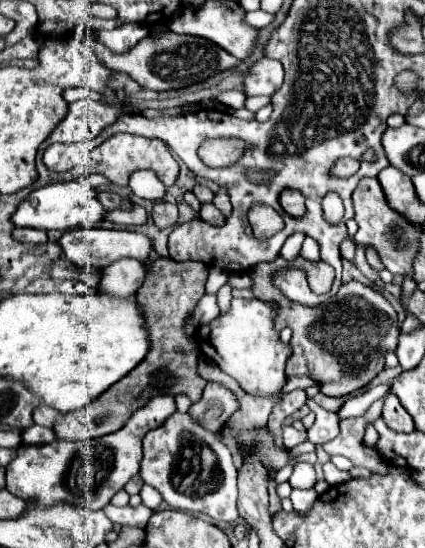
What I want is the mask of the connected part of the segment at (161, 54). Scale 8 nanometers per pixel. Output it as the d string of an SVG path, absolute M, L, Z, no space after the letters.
M170 29L158 33L158 35L148 35L146 39L142 39L132 51L128 51L126 55L114 55L110 53L106 47L102 47L100 41L88 37L86 45L100 55L102 63L108 69L116 69L116 71L124 71L128 73L142 89L150 89L150 91L176 91L176 89L184 89L188 85L194 85L198 81L204 81L206 77L212 77L216 73L234 69L240 65L240 61L236 57L232 57L230 53L226 53L222 47L210 43L208 39L202 37L194 37L194 35L178 35Z

